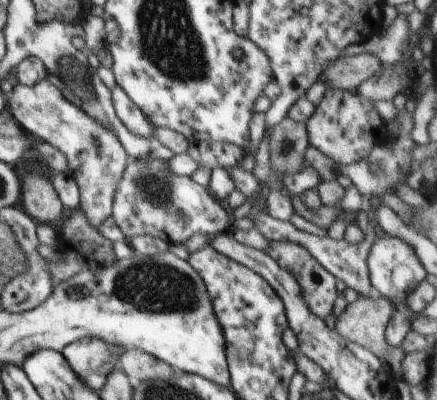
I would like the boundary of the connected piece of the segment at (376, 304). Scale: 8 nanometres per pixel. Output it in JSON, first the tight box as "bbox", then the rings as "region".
{"bbox":[335,292,407,380],"region":[[[377,292],[373,296],[360,296],[359,300],[347,304],[346,309],[337,316],[335,329],[345,340],[359,344],[369,352],[373,352],[389,372],[393,373],[397,379],[403,380],[402,361],[407,353],[401,346],[389,346],[385,340],[385,330],[394,312],[393,302]]]}

